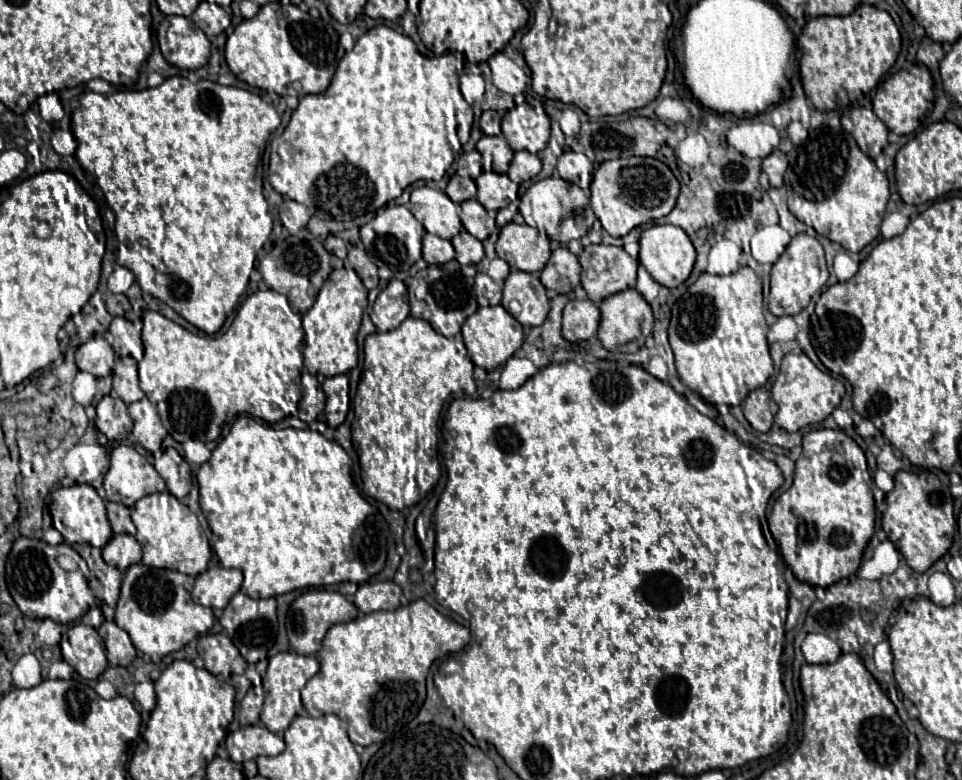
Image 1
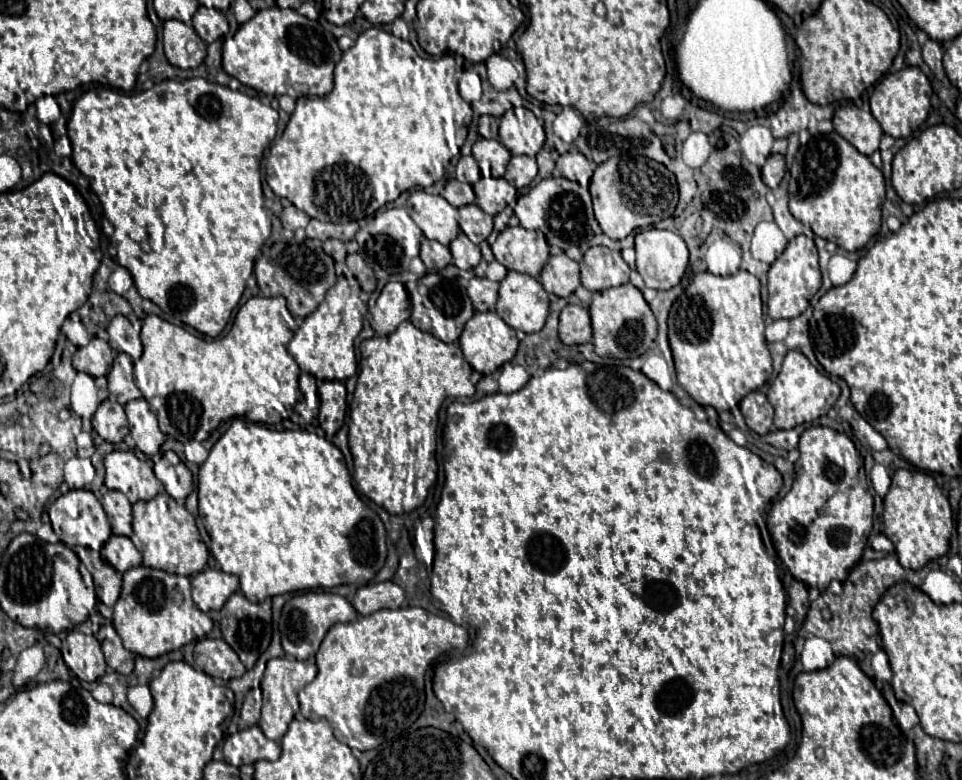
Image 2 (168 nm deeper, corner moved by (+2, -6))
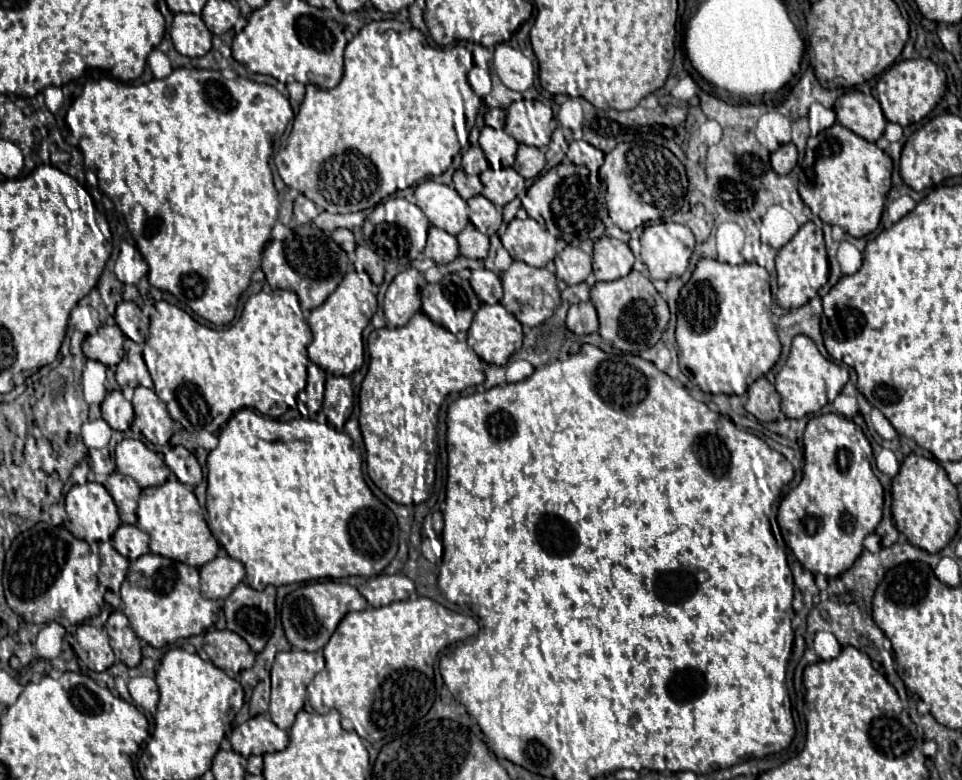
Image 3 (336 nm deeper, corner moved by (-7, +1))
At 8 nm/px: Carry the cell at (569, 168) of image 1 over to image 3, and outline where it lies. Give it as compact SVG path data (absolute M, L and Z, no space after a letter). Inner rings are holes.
M576 140L570 144L568 148L568 158L574 162L574 164L584 164L588 166L590 170L598 170L600 164L604 162L604 152L590 146L588 142L584 140Z

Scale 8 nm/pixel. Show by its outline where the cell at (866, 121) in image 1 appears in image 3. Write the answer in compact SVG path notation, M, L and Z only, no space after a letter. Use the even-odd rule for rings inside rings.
M850 90L838 96L834 102L834 112L842 126L850 128L868 142L876 142L888 124L880 102L872 94L864 94L860 90Z

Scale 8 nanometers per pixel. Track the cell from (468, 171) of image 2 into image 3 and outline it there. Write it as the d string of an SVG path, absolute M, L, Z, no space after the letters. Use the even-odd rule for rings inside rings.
M471 146L462 154L462 168L469 175L479 175L488 168L488 161L479 146Z

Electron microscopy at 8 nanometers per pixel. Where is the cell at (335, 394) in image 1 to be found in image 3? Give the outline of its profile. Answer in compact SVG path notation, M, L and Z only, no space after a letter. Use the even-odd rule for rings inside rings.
M346 376L326 378L322 411L336 430L342 430L344 422L348 420L352 412L352 400L354 400L354 392Z

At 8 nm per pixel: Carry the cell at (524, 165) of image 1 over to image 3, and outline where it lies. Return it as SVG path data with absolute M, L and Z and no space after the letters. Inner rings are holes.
M520 144L513 168L524 178L536 178L546 164L545 152L534 146Z

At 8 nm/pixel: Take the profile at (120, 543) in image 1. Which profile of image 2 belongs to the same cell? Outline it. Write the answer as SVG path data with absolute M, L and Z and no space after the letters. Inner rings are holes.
M113 535L113 537L109 537L109 541L105 543L105 547L101 551L103 551L103 559L121 573L125 573L131 567L141 565L141 553L129 537Z

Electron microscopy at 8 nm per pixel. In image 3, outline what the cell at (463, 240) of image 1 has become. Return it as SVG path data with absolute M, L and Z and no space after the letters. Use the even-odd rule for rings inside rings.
M468 224L458 236L460 244L460 254L466 258L476 258L484 260L488 256L488 236L484 236L480 230L476 230L472 224Z

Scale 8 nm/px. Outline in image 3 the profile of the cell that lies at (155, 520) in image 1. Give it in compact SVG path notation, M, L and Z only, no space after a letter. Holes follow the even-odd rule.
M170 476L164 484L142 490L138 500L138 510L136 510L138 514L136 526L150 536L150 552L200 568L202 564L216 558L218 542L210 534L208 524L198 510L200 504L194 492L186 484L178 482L176 476Z

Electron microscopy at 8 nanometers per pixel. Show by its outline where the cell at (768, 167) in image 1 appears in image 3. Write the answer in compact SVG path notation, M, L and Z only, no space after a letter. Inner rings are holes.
M790 142L790 144L782 144L776 152L772 152L772 168L774 172L778 174L788 174L796 162L798 162L798 150L796 146Z

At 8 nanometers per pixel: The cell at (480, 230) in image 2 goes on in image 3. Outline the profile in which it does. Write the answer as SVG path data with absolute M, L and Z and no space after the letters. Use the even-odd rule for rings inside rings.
M474 196L468 200L470 206L470 222L486 236L492 236L502 224L502 210L494 206L484 196Z

